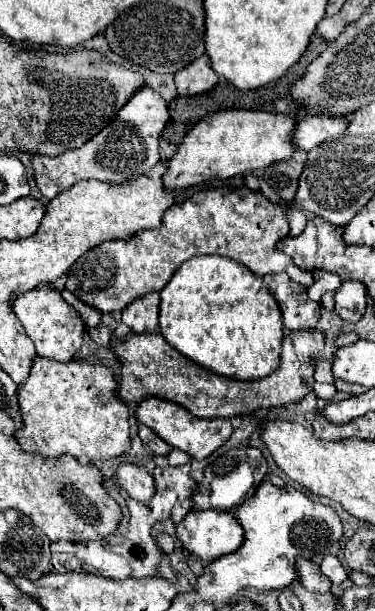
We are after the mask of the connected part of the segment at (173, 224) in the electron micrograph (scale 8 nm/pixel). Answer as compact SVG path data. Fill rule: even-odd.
M208 187L195 193L182 205L172 205L164 213L160 227L138 231L130 237L130 241L104 241L102 245L86 251L72 265L66 289L102 313L122 311L136 297L160 291L170 281L174 271L196 255L230 257L260 277L284 271L292 277L292 281L302 287L310 287L314 283L312 273L302 271L294 265L292 257L276 251L276 243L288 235L288 209L288 203L276 205L262 193L248 187Z

